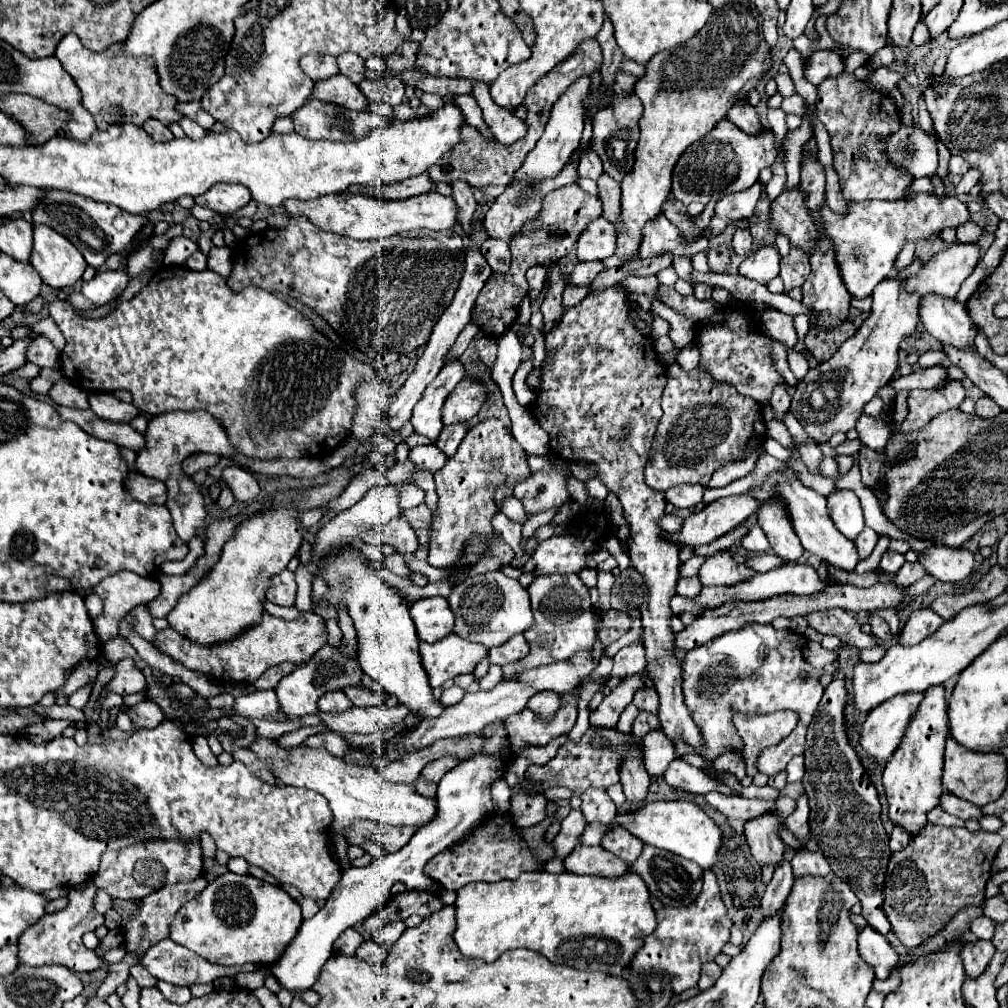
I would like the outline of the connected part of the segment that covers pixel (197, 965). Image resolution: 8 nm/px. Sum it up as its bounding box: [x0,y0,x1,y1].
[139,939,260,985]

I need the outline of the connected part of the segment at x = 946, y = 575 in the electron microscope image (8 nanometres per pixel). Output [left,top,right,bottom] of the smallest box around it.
[919,545,975,581]

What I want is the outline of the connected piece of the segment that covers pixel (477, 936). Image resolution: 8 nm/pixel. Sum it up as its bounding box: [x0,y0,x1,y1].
[453,873,657,979]

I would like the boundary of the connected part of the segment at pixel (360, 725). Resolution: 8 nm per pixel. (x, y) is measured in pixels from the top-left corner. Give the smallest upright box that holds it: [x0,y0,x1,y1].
[321,705,409,733]

